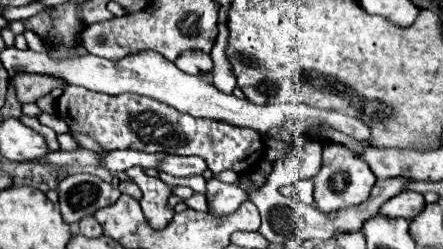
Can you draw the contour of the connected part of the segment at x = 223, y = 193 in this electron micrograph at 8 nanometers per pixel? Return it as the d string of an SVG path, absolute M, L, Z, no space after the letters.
M240 175L240 185L228 185L212 177L206 181L206 199L208 199L208 213L214 217L226 217L234 213L242 201L246 201L246 189L258 189L250 183L246 175Z

